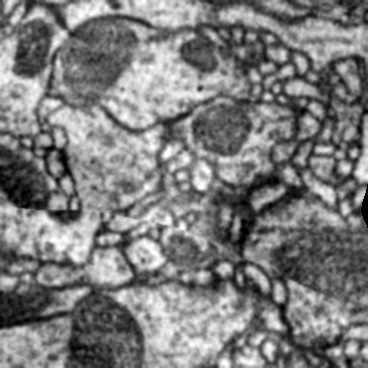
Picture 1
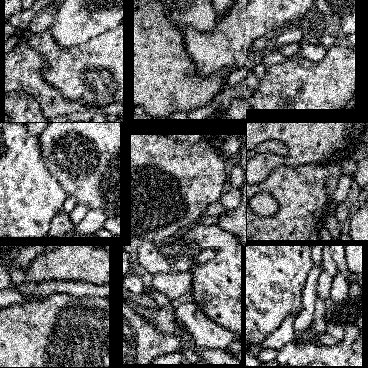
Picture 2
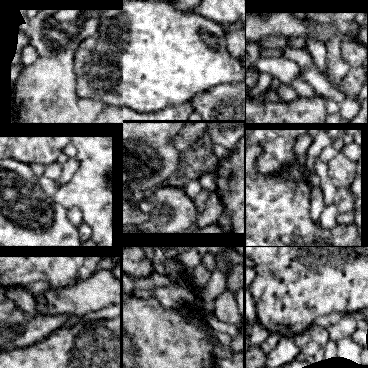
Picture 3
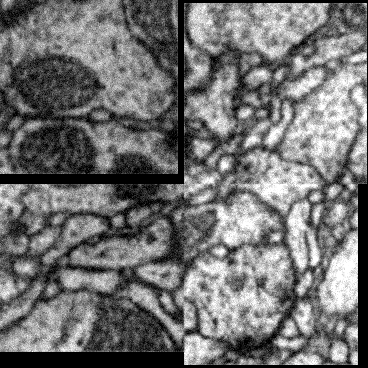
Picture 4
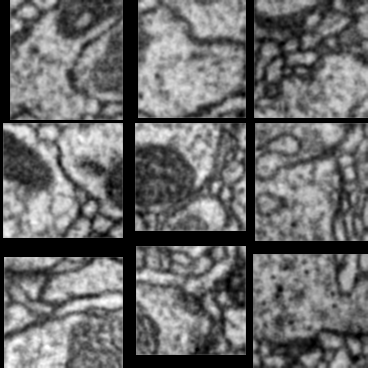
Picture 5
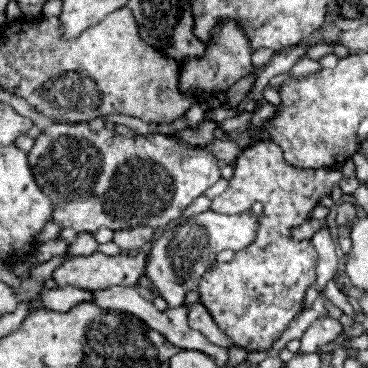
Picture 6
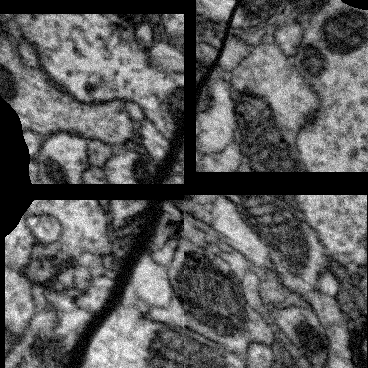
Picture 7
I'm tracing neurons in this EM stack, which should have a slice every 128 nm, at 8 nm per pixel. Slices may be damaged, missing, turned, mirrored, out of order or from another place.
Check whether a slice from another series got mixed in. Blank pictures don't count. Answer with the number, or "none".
7

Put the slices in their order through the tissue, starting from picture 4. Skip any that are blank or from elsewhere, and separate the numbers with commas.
4, 6, 2, 5, 3, 1

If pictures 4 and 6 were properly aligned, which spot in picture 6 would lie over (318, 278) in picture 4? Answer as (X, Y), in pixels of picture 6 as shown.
(328, 282)

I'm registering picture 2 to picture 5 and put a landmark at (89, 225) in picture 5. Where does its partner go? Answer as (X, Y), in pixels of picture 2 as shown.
(82, 218)

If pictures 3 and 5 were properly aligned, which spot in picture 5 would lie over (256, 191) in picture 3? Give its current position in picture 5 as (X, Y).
(281, 194)

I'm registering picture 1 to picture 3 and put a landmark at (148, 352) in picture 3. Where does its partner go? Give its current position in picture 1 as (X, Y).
(159, 339)

